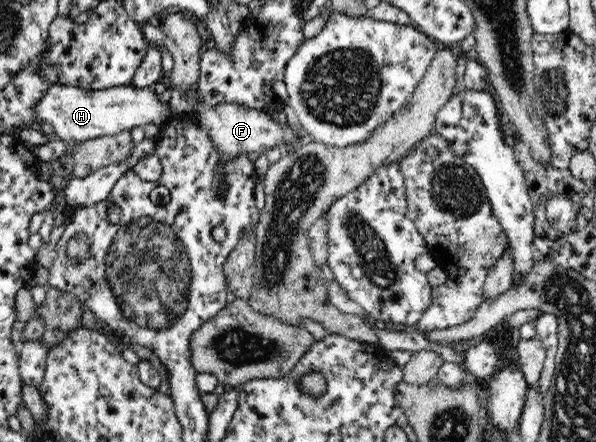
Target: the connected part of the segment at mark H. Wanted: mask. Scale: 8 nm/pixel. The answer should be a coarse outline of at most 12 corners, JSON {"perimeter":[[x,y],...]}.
{"perimeter":[[49,85],[33,106],[67,146],[169,116],[151,89]]}

